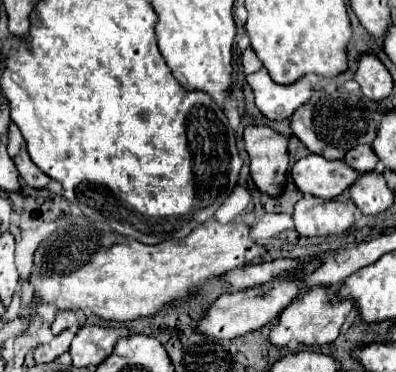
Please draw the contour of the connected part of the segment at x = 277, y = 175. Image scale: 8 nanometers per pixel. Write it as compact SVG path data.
M247 127L243 139L251 157L251 179L255 187L279 199L287 183L287 139L269 127Z

